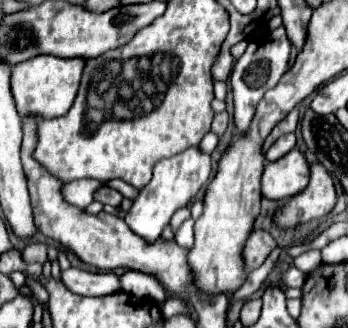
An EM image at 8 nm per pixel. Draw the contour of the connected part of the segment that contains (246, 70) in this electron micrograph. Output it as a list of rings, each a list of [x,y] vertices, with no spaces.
[[[280,26],[280,28],[276,28],[268,34],[252,40],[248,44],[246,52],[236,60],[232,76],[230,76],[230,84],[232,84],[232,90],[234,90],[234,124],[236,124],[236,134],[238,136],[248,132],[250,122],[252,122],[254,112],[256,112],[256,104],[288,72],[288,68],[290,68],[290,48],[292,46],[286,38],[286,32]]]

